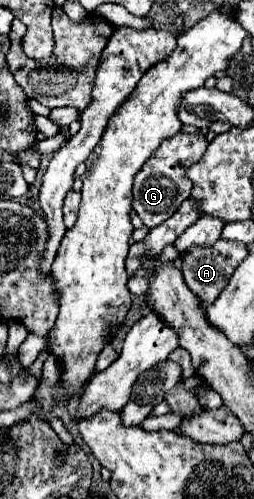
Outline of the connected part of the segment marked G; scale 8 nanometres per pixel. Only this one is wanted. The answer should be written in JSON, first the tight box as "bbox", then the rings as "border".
{"bbox":[133,132,209,228],"border":[[[179,132],[173,138],[167,138],[137,172],[137,182],[133,184],[133,210],[139,214],[147,228],[153,228],[163,220],[171,218],[181,202],[189,198],[191,180],[187,180],[185,170],[195,160],[199,160],[199,156],[203,156],[207,144],[209,142],[205,140],[205,136]]]}

